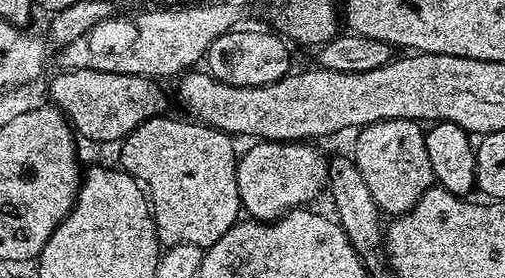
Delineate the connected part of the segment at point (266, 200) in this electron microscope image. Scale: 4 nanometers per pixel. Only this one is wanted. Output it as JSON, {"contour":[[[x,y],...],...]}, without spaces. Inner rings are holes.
{"contour":[[[263,140],[251,145],[246,153],[243,151],[238,157],[238,193],[247,217],[255,220],[276,220],[285,212],[309,205],[309,200],[316,199],[321,192],[323,195],[328,184],[328,160],[313,148],[313,143]]]}

